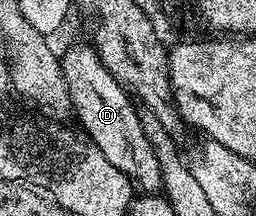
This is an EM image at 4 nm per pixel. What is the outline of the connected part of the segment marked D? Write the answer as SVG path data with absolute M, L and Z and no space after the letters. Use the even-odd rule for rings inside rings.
M75 45L60 56L61 74L68 85L74 116L78 117L91 142L144 194L151 195L163 184L155 149L141 129L138 106L114 75L104 67L94 46Z

